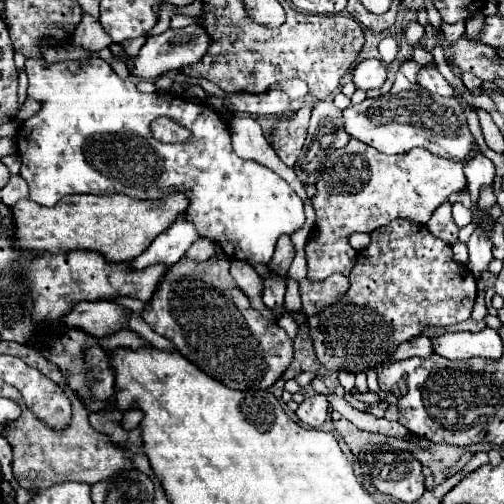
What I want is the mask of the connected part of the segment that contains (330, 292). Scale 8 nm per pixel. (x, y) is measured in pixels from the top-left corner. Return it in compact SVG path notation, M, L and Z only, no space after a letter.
M333 274L325 282L309 282L305 278L303 282L299 282L303 312L307 316L321 314L327 306L339 302L347 290L349 290L349 280L347 276L341 274Z

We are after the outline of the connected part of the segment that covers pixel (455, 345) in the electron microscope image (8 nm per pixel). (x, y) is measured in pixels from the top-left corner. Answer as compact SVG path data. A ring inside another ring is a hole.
M497 330L481 332L445 332L433 336L433 352L449 360L467 360L473 356L497 360L501 356L501 338Z

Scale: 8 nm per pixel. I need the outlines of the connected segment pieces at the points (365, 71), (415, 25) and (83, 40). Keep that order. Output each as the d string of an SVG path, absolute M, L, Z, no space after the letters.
M363 60L353 70L353 84L361 90L381 88L387 80L387 64L383 60Z
M411 22L409 26L407 26L407 30L405 30L405 34L407 34L407 42L409 44L417 44L421 38L423 38L423 26L419 24L419 22Z
M83 14L83 20L79 22L79 26L73 32L73 42L91 50L91 52L99 52L107 46L113 44L113 40L109 38L109 34L105 34L101 22L89 14Z

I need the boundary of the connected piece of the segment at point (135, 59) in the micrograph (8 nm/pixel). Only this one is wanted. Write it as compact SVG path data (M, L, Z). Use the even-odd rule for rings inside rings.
M193 24L193 26L179 28L179 30L169 28L167 32L163 32L159 36L147 38L147 42L141 46L137 56L129 56L127 52L123 52L123 54L113 54L113 58L121 60L121 62L129 60L133 64L133 68L129 68L129 72L133 76L143 78L143 80L155 80L155 78L163 76L169 70L179 70L179 68L191 66L197 60L201 60L201 54L205 54L205 46L209 46L209 36L203 32L201 26Z

